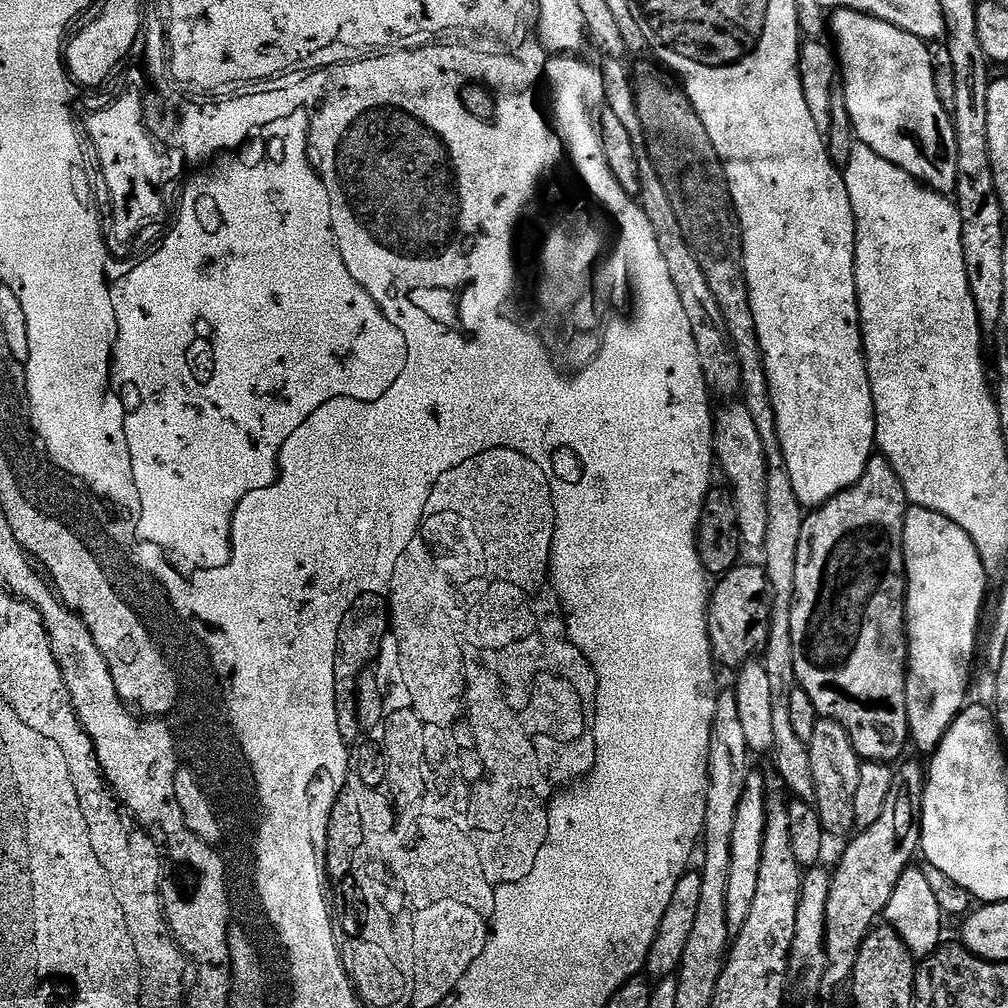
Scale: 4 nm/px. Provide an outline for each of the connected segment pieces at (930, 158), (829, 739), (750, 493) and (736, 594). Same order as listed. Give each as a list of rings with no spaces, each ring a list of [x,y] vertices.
[[[837,8],[831,13],[830,32],[836,35],[834,48],[838,53],[838,68],[842,73],[842,87],[845,94],[846,110],[852,123],[855,139],[870,150],[874,150],[874,154],[886,158],[886,162],[894,162],[894,166],[906,170],[906,174],[910,174],[919,184],[924,185],[925,188],[930,188],[933,192],[939,192],[941,194],[955,193],[956,179],[958,178],[956,131],[952,125],[953,119],[949,109],[944,108],[942,102],[938,102],[938,90],[934,90],[934,70],[932,69],[932,59],[928,53],[928,44],[914,34],[906,34],[906,30],[898,30],[898,26],[890,26],[890,22],[882,22],[873,16],[864,16],[860,12],[846,10],[845,8]]]
[[[817,719],[814,738],[810,738],[806,743],[816,787],[814,805],[817,814],[820,815],[821,826],[829,837],[844,835],[847,837],[856,828],[854,793],[858,787],[858,770],[862,761],[856,755],[846,730],[842,730],[842,726],[838,726],[838,722],[833,720]]]
[[[724,402],[715,409],[712,422],[712,451],[715,463],[724,471],[726,487],[732,494],[734,510],[738,514],[738,530],[740,542],[745,549],[763,549],[766,540],[766,484],[767,484],[767,458],[763,449],[762,439],[758,436],[758,429],[754,424],[750,411],[742,402]]]
[[[737,563],[719,577],[708,597],[708,637],[713,661],[733,670],[763,653],[772,617],[772,589],[768,586],[768,575],[759,563],[744,563]]]

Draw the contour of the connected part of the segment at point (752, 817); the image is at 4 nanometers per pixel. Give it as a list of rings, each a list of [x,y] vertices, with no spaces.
[[[756,770],[744,779],[738,812],[734,814],[734,832],[730,838],[730,872],[726,878],[726,918],[729,929],[738,930],[750,914],[754,893],[758,890],[758,866],[762,862],[762,838],[766,818],[766,780]]]

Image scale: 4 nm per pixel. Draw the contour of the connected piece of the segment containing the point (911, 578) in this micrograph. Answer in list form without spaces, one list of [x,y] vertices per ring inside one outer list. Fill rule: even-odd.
[[[909,507],[904,516],[904,575],[908,581],[908,590],[904,601],[906,613],[906,627],[908,630],[908,677],[906,678],[906,714],[908,715],[908,735],[913,745],[917,744],[925,754],[935,752],[940,744],[941,738],[946,734],[946,730],[956,721],[959,712],[963,712],[966,701],[970,696],[970,678],[968,682],[968,671],[972,668],[972,655],[976,652],[976,631],[980,628],[980,610],[984,606],[984,591],[988,588],[989,573],[984,571],[984,563],[966,530],[962,526],[954,526],[950,518],[942,518],[934,510],[925,508]]]

